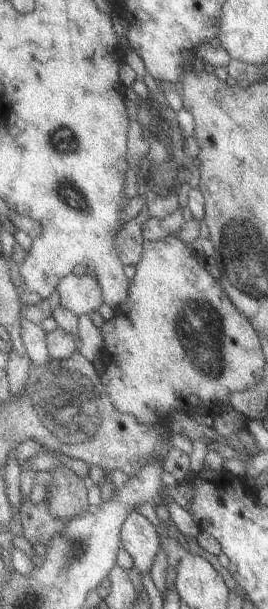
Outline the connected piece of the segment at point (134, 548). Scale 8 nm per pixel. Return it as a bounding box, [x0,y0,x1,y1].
[120,510,161,573]

